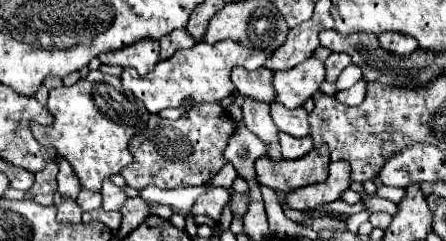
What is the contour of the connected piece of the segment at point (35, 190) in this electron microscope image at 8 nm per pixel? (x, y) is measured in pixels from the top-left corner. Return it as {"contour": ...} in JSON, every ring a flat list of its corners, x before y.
{"contour":[[49,161,47,167,35,175,35,183,25,193,25,199,31,199,45,207,53,205,53,195,57,191,57,171,59,171,57,161]]}

